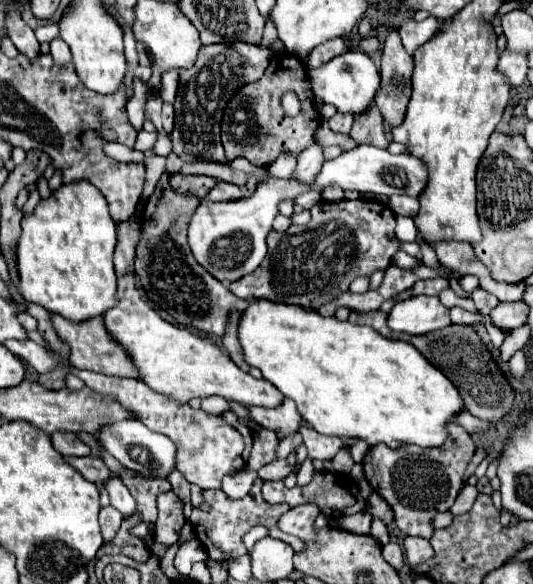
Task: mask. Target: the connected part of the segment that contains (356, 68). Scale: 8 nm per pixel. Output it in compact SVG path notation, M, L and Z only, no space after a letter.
M348 51L344 55L338 55L318 69L308 69L308 77L312 81L312 91L316 99L332 103L342 113L354 115L360 115L368 109L368 103L374 99L380 85L378 69L364 51Z

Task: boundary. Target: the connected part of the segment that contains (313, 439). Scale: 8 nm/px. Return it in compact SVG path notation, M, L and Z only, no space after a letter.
M308 425L300 427L300 433L304 437L304 445L308 447L308 457L310 459L332 459L336 455L336 451L344 445L344 439L324 437Z

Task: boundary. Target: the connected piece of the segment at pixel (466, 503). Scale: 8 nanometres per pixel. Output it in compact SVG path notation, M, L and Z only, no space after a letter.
M464 485L464 487L460 489L460 493L458 493L458 497L456 497L450 513L452 513L452 515L462 515L462 513L470 511L472 505L474 505L476 495L478 495L478 489L476 489L474 485Z

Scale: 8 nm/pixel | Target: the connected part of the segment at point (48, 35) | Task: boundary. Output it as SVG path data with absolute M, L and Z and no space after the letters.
M42 25L34 33L36 33L36 39L40 43L44 43L44 41L50 43L54 37L58 37L58 25Z

